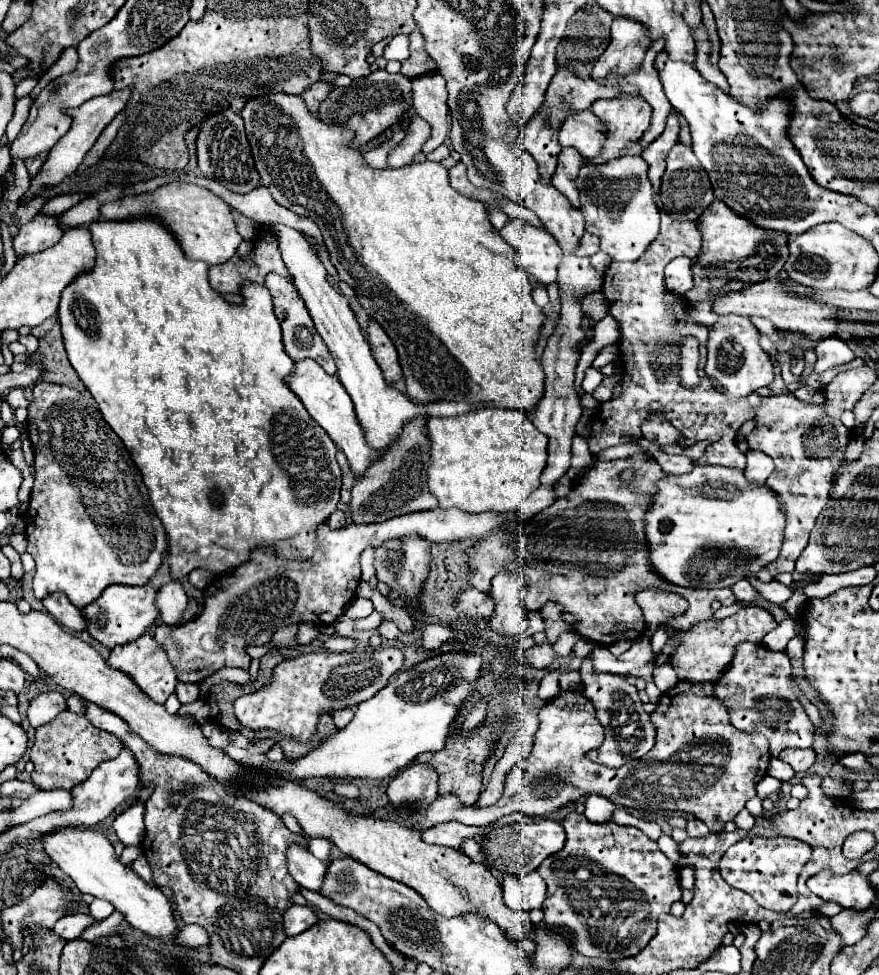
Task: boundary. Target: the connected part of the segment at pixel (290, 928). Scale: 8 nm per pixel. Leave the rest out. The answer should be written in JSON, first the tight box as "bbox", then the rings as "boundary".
{"bbox":[282,905,318,937],"boundary":[[[290,905],[290,909],[286,909],[282,919],[284,919],[284,929],[288,937],[310,929],[318,921],[316,913],[306,905]]]}

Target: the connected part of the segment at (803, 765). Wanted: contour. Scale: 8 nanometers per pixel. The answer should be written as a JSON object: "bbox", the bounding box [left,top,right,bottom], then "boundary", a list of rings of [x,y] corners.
{"bbox":[780,749,816,773],"boundary":[[[784,749],[780,753],[780,759],[788,763],[796,773],[804,773],[814,765],[816,753],[814,749]]]}

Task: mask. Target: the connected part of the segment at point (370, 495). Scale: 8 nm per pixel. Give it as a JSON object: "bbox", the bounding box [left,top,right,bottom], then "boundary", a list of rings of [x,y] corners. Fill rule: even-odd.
{"bbox":[350,417,438,523],"boundary":[[[426,417],[412,419],[400,439],[376,461],[366,469],[362,477],[356,479],[352,487],[352,501],[350,501],[350,515],[354,523],[378,523],[398,515],[414,513],[414,511],[428,511],[438,507],[438,501],[428,491],[426,483],[426,469],[428,469],[428,449],[430,443],[426,439]]]}

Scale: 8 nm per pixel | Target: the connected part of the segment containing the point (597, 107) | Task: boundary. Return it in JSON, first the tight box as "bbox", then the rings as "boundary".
{"bbox":[584,97,652,165],"boundary":[[[634,97],[596,99],[592,113],[606,127],[608,141],[602,145],[602,151],[596,157],[584,161],[598,165],[616,157],[624,157],[628,145],[642,139],[650,125],[652,107],[644,99]]]}

